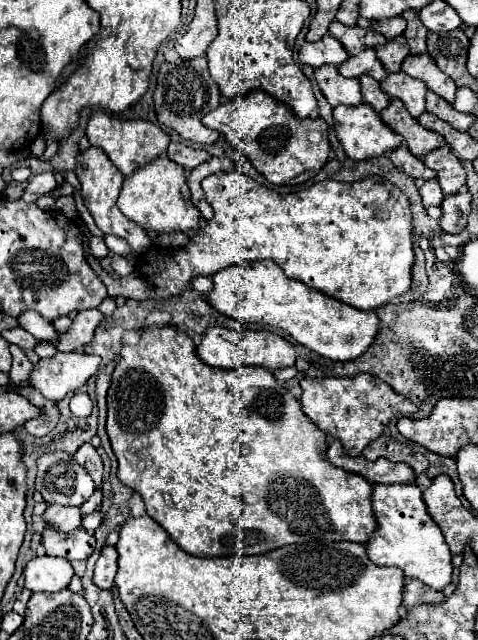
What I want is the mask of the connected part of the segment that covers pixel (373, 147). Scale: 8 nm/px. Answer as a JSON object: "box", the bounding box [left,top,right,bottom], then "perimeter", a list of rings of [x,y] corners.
{"box":[333,103,403,161],"perimeter":[[[359,103],[353,107],[347,107],[347,105],[335,107],[333,121],[335,121],[337,139],[341,141],[347,157],[351,157],[355,161],[379,157],[379,155],[389,153],[403,145],[403,137],[399,133],[395,133],[393,129],[387,129],[387,125],[381,121],[381,117],[375,113],[375,109],[371,109],[371,105],[367,105],[367,103]]]}

